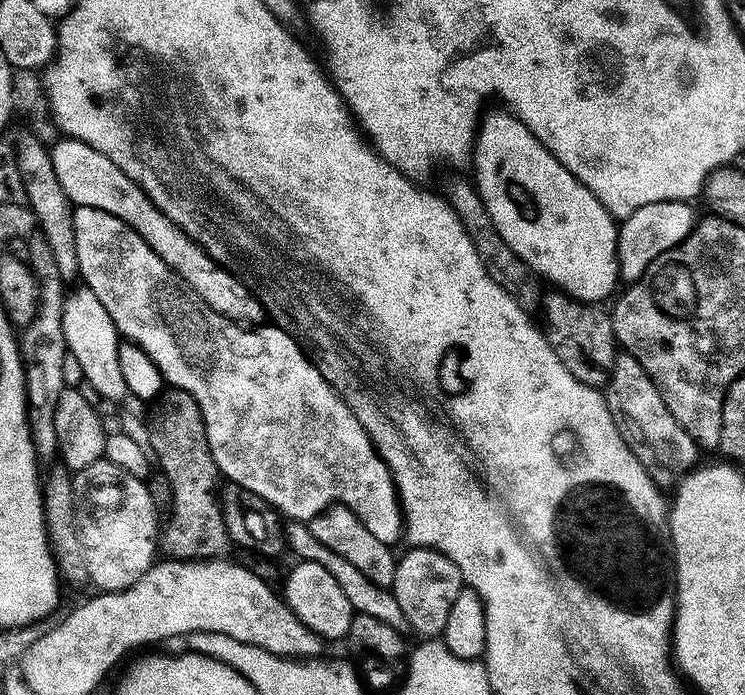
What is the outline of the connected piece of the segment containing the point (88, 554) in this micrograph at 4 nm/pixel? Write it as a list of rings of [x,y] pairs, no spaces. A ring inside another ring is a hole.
[[[103,458],[73,475],[76,529],[81,536],[82,554],[85,555],[85,566],[93,589],[117,592],[128,588],[147,568],[152,567],[156,548],[158,552],[158,524],[156,528],[156,504],[148,493],[148,486],[145,481],[134,478],[134,474],[126,474],[122,466],[114,466],[114,462]]]

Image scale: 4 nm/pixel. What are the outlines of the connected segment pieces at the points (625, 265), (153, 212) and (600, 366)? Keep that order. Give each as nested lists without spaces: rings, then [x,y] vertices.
[[[687,200],[652,202],[640,206],[621,221],[616,235],[616,261],[619,262],[619,279],[623,283],[636,281],[658,254],[678,246],[691,234],[698,219],[698,213],[692,207]]]
[[[60,138],[56,145],[51,145],[50,153],[54,174],[73,205],[97,208],[130,225],[152,247],[154,254],[161,256],[173,272],[216,313],[248,326],[257,325],[265,319],[265,310],[256,295],[228,269],[210,259],[200,245],[180,231],[177,224],[167,220],[159,208],[152,205],[151,198],[121,168],[114,166],[106,154],[94,150],[94,146],[86,142],[71,138]]]
[[[552,290],[543,297],[542,313],[546,318],[546,335],[551,347],[559,356],[559,360],[574,375],[574,378],[584,385],[592,387],[603,387],[609,378],[609,371],[612,369],[618,355],[618,345],[616,335],[613,333],[611,315],[601,305],[586,303],[576,300],[572,296],[567,296],[559,290]]]

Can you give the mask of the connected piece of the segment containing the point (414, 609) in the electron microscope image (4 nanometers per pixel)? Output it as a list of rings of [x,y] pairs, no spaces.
[[[415,546],[407,549],[409,552],[397,559],[396,569],[394,570],[394,580],[391,584],[391,590],[394,598],[398,598],[398,607],[402,609],[402,614],[406,614],[406,622],[409,629],[414,633],[421,632],[421,637],[436,638],[441,635],[443,627],[446,626],[446,618],[449,617],[450,608],[454,604],[460,590],[462,581],[458,566],[446,554],[442,554],[433,548],[418,548]]]

